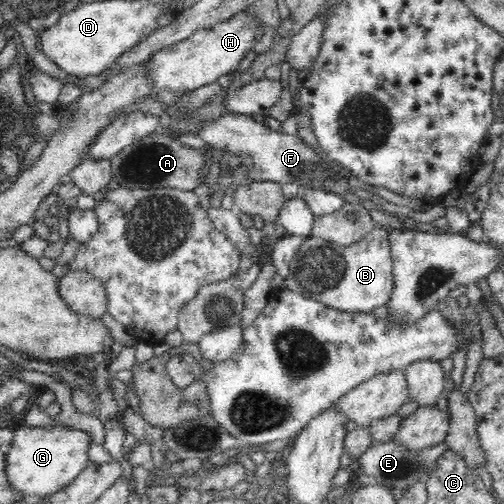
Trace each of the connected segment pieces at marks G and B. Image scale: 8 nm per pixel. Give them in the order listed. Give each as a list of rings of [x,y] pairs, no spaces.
[[[19,426],[15,427],[14,438],[7,452],[7,475],[12,485],[20,489],[29,499],[45,498],[63,491],[75,482],[90,464],[92,436],[84,430],[70,426]]]
[[[376,224],[362,240],[350,246],[322,241],[309,236],[298,256],[292,260],[290,274],[284,279],[286,288],[312,300],[344,312],[371,312],[384,306],[391,297],[393,275],[389,227]]]

